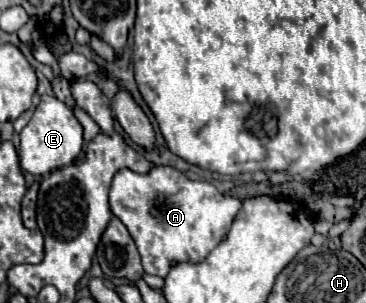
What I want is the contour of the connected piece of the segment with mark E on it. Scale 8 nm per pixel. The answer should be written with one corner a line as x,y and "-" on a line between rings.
40,96
40,102
30,118
30,122
20,132
20,166
22,170
42,176
56,168
72,164
84,146
82,126
72,114
72,110
60,102
56,96

